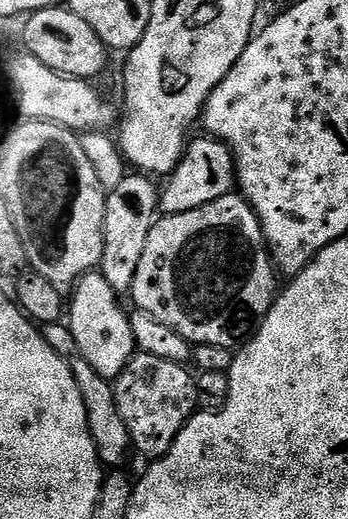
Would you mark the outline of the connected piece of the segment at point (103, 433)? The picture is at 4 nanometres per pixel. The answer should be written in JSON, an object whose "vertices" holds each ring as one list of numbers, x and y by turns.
{"vertices":[[67,322,45,323,42,327,45,341,64,358,74,373,74,381,78,381,78,389,82,393,82,401,86,405,86,421,90,429,90,437,94,437,94,445,98,449,101,464,108,469,120,469,127,457,128,451,133,450,132,438,126,429,126,421,118,413,116,392,113,384,103,379,94,368,78,353,78,341,74,341,74,333,70,333]]}

